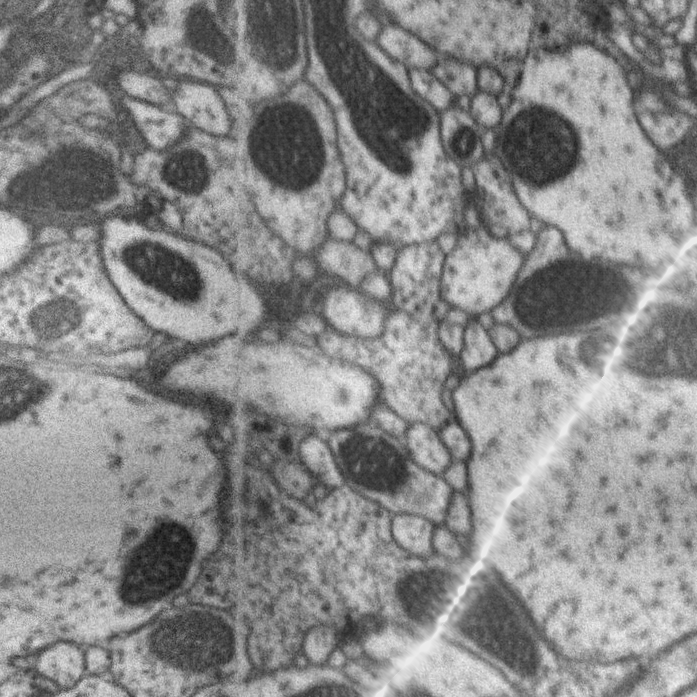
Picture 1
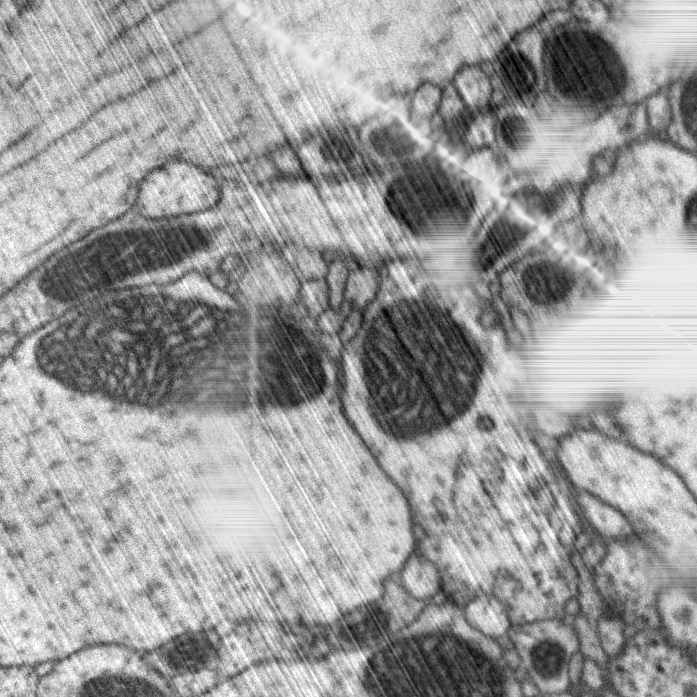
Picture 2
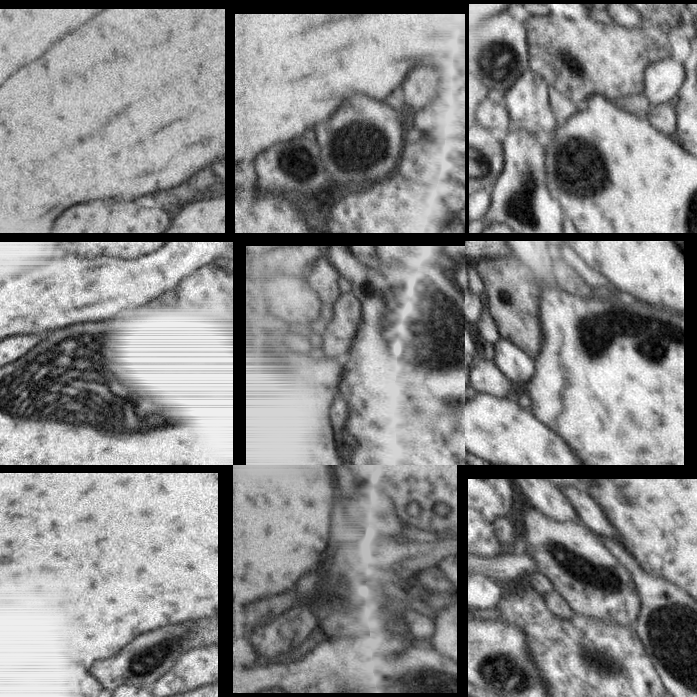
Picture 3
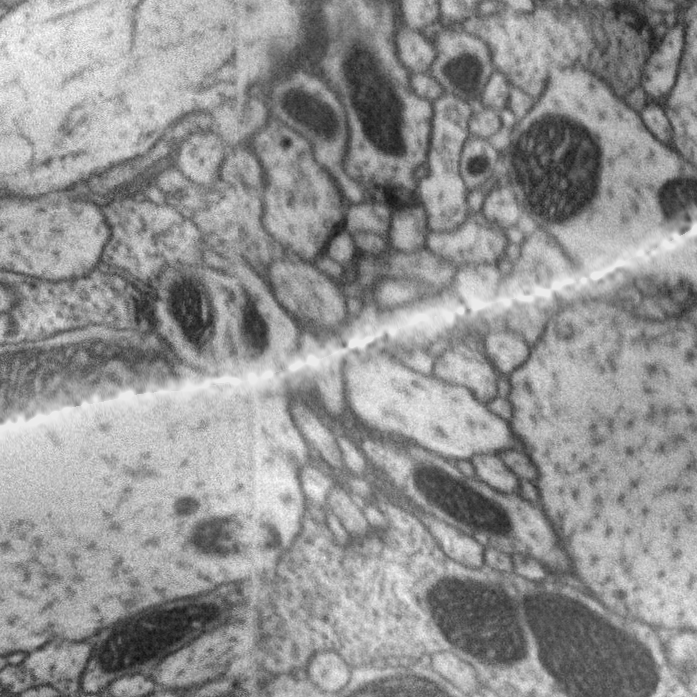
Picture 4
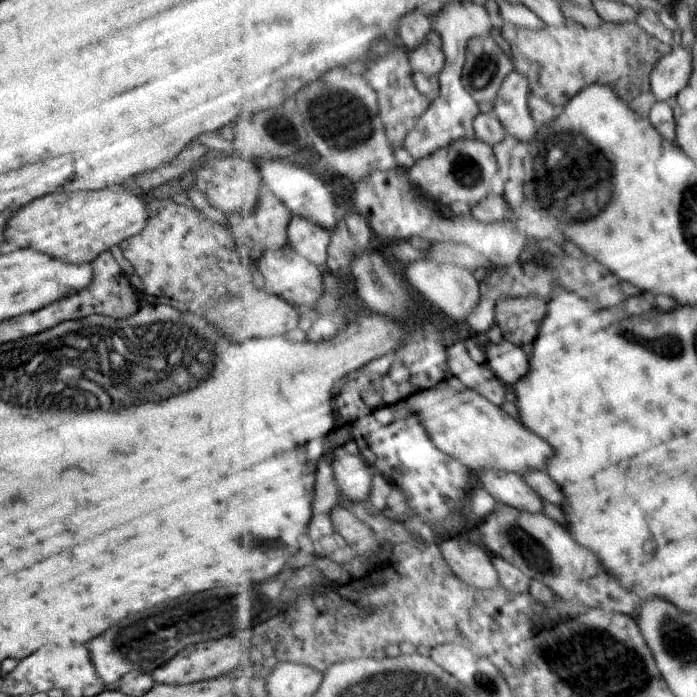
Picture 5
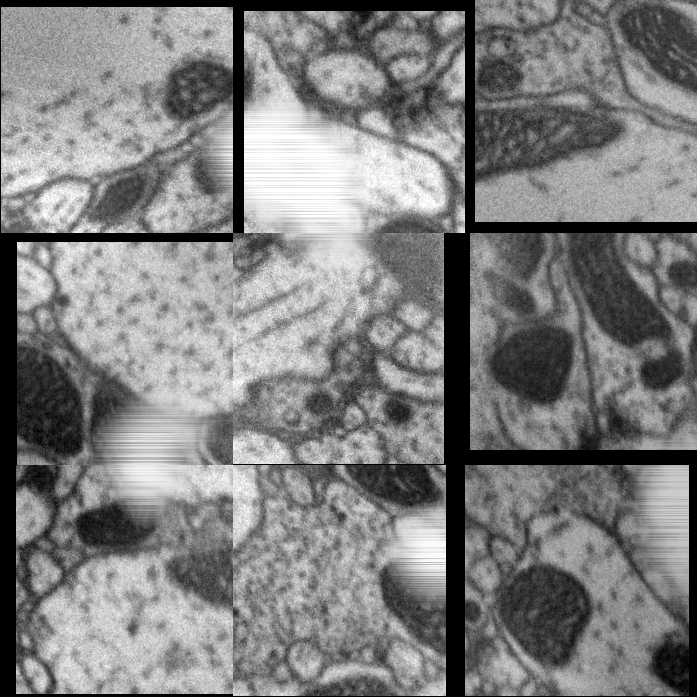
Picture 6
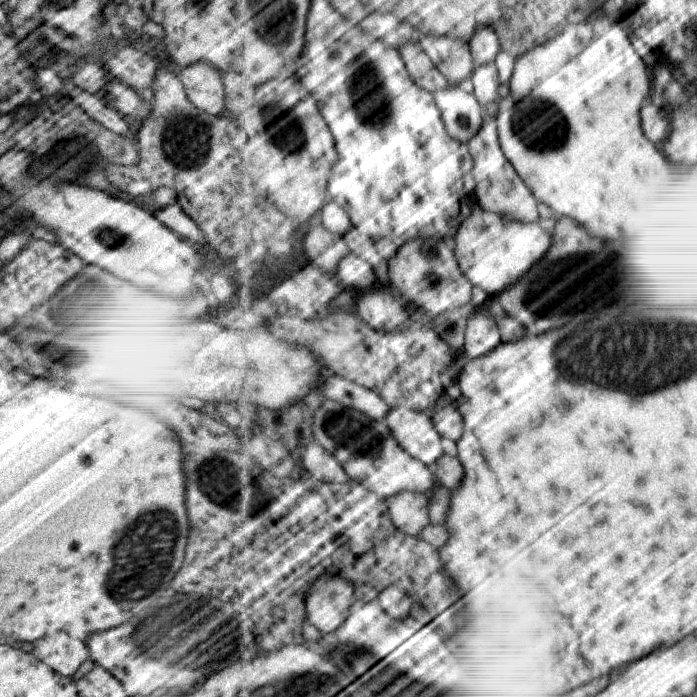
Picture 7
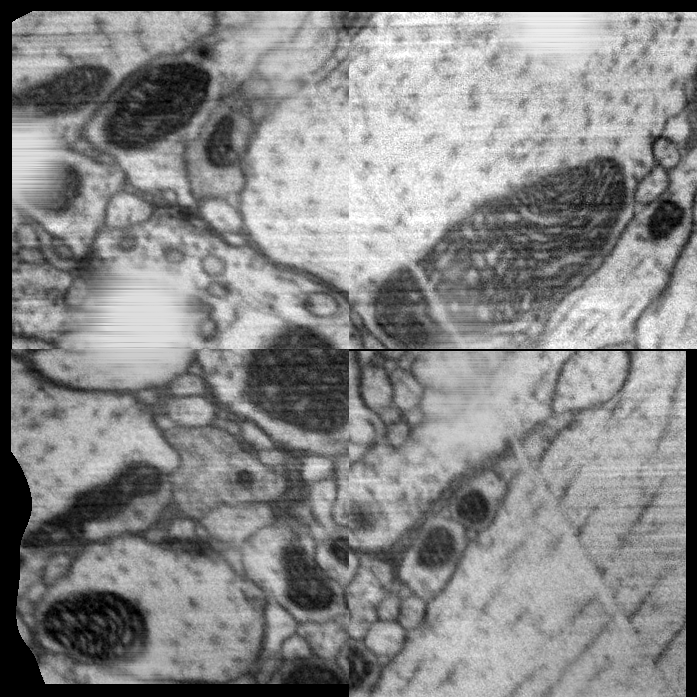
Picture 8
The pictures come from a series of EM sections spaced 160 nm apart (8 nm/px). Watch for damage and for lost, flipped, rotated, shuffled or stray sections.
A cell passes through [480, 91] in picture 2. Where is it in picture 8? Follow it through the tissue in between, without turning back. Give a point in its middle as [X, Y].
[383, 639]

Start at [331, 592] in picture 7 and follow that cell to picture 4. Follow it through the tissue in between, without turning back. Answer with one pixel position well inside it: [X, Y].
[329, 671]

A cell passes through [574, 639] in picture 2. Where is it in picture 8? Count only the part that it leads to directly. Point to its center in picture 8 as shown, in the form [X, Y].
[64, 194]

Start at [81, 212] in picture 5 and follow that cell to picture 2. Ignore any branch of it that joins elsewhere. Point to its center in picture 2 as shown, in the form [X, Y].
[177, 190]

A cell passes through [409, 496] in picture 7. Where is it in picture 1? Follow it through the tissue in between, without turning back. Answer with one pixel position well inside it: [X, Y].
[413, 532]

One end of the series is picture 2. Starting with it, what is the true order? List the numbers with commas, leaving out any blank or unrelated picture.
2, 8, 3, 5, 4, 6, 1, 7

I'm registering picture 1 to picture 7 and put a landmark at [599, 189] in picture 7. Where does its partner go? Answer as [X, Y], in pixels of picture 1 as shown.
[592, 197]

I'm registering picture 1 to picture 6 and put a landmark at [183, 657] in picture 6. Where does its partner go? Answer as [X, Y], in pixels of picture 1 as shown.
[639, 420]

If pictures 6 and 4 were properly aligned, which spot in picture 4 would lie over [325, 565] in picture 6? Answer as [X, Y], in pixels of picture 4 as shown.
[351, 565]

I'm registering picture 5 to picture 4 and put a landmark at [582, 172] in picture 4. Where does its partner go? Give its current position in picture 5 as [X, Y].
[589, 170]

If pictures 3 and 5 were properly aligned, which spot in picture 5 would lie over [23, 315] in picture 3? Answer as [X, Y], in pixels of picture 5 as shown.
[24, 296]

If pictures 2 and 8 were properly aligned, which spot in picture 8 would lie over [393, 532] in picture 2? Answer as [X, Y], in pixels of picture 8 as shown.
[236, 227]

